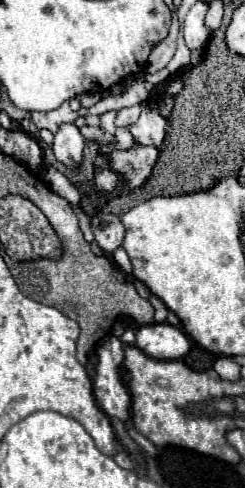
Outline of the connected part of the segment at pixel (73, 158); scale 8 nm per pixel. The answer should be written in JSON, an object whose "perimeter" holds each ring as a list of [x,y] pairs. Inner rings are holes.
{"perimeter":[[[65,124],[57,130],[53,142],[53,154],[63,166],[67,166],[69,170],[77,170],[83,164],[83,148],[85,140],[75,124]]]}

